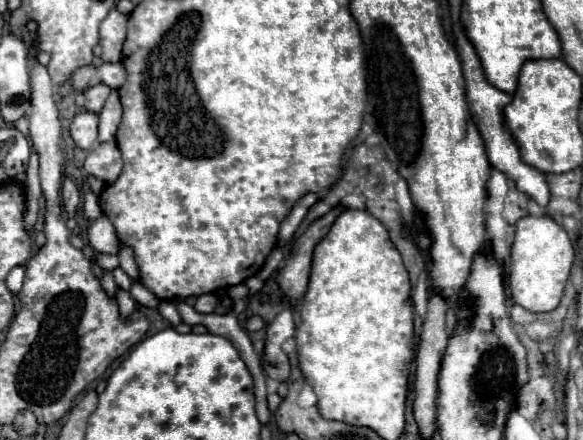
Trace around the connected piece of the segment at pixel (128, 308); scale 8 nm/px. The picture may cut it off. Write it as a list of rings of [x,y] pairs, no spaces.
[[[118,289],[116,291],[116,301],[118,301],[118,309],[120,309],[120,317],[128,319],[134,311],[136,311],[136,303],[132,301],[132,297],[128,295],[128,291]]]

